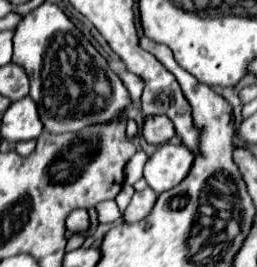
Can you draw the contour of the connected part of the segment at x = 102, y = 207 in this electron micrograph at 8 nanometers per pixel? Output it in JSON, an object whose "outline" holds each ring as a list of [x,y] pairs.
{"outline":[[[105,200],[101,204],[95,206],[97,210],[97,218],[99,218],[99,224],[105,224],[105,222],[117,222],[121,218],[121,212],[117,202],[115,200]]]}

